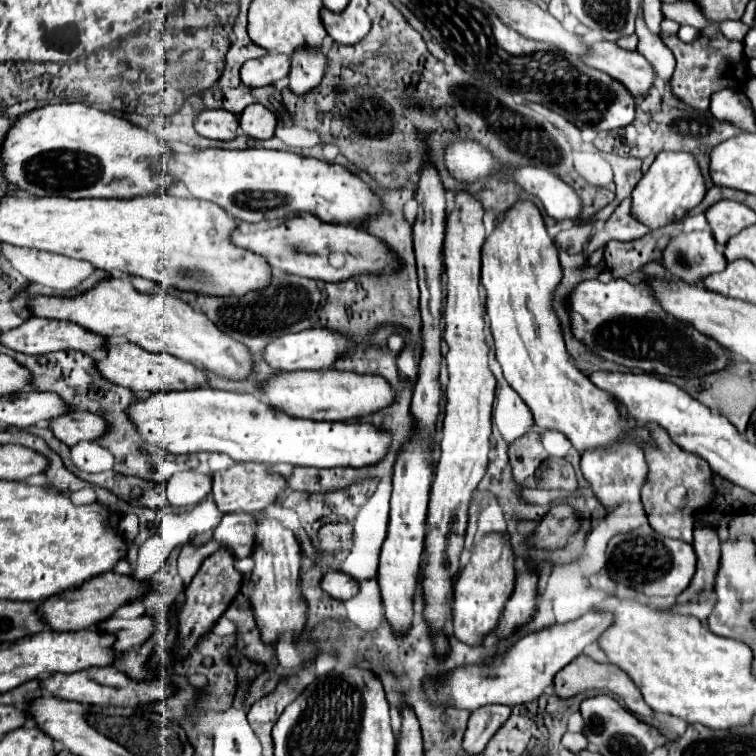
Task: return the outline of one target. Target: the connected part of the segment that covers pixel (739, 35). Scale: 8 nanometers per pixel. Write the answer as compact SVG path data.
M728 20L728 22L722 24L722 32L724 32L724 36L730 38L730 40L744 40L744 36L746 36L748 30L750 30L750 26L742 24L740 20L738 20L738 22Z

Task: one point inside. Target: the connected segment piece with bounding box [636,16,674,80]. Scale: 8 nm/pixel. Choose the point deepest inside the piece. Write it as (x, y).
(651, 47)

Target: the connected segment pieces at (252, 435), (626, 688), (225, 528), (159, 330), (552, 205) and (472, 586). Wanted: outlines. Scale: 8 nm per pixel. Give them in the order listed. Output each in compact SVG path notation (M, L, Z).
M196 388L182 392L158 392L138 400L128 408L140 436L172 454L224 452L236 462L292 464L292 466L374 466L390 450L392 436L366 422L318 422L290 416L260 402L252 394L236 394L216 388Z
M580 654L578 658L574 658L568 666L564 666L556 678L554 678L554 694L558 698L572 698L580 692L586 692L586 690L606 690L606 692L612 692L616 694L618 698L624 700L626 708L630 712L634 712L636 716L650 716L652 714L652 708L646 706L646 702L642 700L642 694L640 690L634 686L634 682L628 678L626 672L622 672L620 668L616 668L614 664L600 664L596 660L592 660L590 656L586 654Z
M226 514L218 524L214 538L220 546L230 548L236 558L246 558L254 550L256 524L258 516L254 514Z
M128 278L102 280L90 292L76 298L46 298L40 296L30 302L34 316L70 320L104 338L126 340L142 346L148 352L166 352L180 360L192 362L204 370L230 380L246 380L254 370L252 352L224 334L202 312L194 310L172 294L140 294Z
M520 166L514 168L514 180L530 194L538 196L546 208L546 214L554 220L572 220L580 216L580 198L558 176L544 168Z
M484 534L472 548L472 556L454 584L454 636L470 646L482 644L484 636L498 626L504 604L512 596L514 582L514 550L508 534Z

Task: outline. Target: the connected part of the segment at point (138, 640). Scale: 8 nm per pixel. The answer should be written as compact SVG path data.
M138 616L138 618L108 618L100 624L100 630L110 632L116 636L116 650L128 652L132 648L140 648L158 628L158 622L152 616Z

